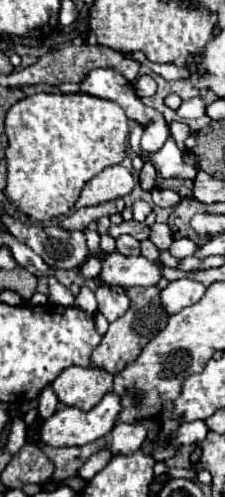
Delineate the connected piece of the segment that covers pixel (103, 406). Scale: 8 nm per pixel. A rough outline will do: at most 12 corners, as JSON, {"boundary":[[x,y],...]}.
{"boundary":[[109,391],[93,409],[65,407],[45,419],[41,441],[87,445],[119,423],[121,395]]}

